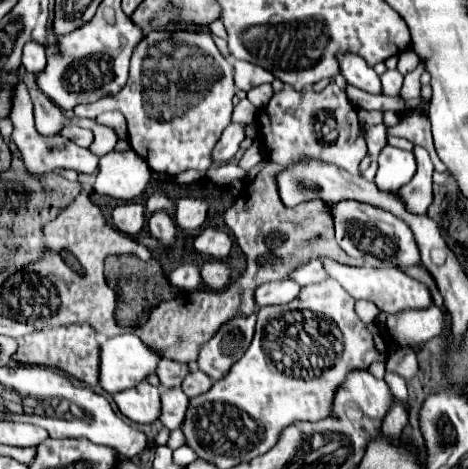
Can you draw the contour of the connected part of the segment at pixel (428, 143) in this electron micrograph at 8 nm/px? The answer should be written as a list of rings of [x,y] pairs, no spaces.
[[[410,110],[410,112],[398,112],[400,120],[394,128],[388,128],[388,136],[402,136],[410,140],[416,146],[422,146],[428,150],[434,169],[440,173],[446,172],[444,162],[440,160],[434,144],[432,144],[432,132],[430,132],[430,120],[424,112]]]

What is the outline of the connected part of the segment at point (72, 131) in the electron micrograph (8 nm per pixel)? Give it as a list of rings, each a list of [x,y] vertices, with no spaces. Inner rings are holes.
[[[64,126],[58,134],[64,136],[64,138],[70,138],[74,144],[86,146],[86,148],[88,148],[90,142],[92,142],[92,130],[84,130],[84,128],[80,128],[80,126]]]

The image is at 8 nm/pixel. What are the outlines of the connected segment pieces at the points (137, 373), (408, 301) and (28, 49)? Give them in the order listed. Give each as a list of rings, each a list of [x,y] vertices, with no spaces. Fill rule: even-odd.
[[[134,334],[108,338],[100,344],[98,386],[108,394],[134,388],[150,372],[154,372],[158,362],[158,354],[146,348],[142,340]]]
[[[320,258],[320,262],[324,264],[324,270],[328,272],[328,276],[334,278],[336,282],[340,282],[340,286],[354,300],[368,300],[368,302],[376,304],[386,314],[412,310],[412,308],[426,308],[426,306],[432,304],[430,292],[428,292],[428,288],[424,284],[420,284],[418,280],[402,274],[400,270],[394,270],[392,266],[386,266],[386,268],[372,268],[372,266],[352,268],[352,266],[338,264],[338,262],[330,260],[330,258]]]
[[[26,42],[24,52],[22,52],[22,66],[30,74],[38,74],[46,66],[44,46],[40,42]]]

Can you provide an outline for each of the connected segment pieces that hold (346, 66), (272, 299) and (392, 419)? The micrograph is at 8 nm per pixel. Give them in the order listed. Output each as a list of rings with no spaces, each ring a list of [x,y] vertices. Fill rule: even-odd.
[[[338,54],[338,66],[340,74],[346,78],[348,84],[370,94],[380,92],[378,74],[374,72],[374,68],[366,66],[366,60],[358,58],[358,54]]]
[[[280,280],[280,282],[268,282],[258,286],[254,300],[256,300],[256,308],[262,306],[274,306],[274,304],[286,304],[292,298],[296,298],[300,292],[300,286],[292,280]]]
[[[394,398],[394,406],[390,406],[390,410],[388,410],[388,414],[382,422],[382,434],[392,436],[394,440],[398,440],[406,424],[408,424],[408,412],[406,412],[402,400]]]

